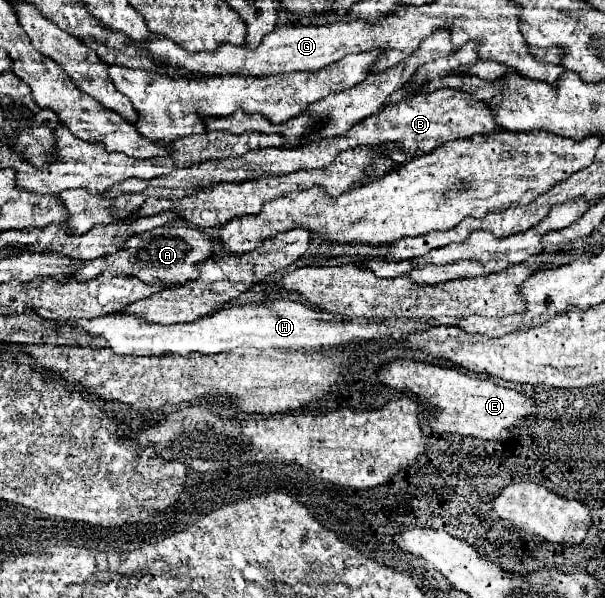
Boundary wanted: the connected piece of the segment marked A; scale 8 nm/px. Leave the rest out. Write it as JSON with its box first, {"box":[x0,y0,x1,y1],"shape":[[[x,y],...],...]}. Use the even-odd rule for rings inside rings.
{"box":[71,224,215,286],"shape":[[[167,224],[155,230],[149,230],[147,234],[131,236],[125,242],[123,250],[109,254],[107,258],[95,258],[91,262],[79,262],[79,260],[71,260],[71,262],[79,266],[79,274],[75,274],[75,280],[91,280],[103,274],[105,270],[117,270],[127,276],[135,276],[147,284],[163,282],[163,286],[171,286],[171,284],[185,284],[189,280],[195,280],[197,278],[195,264],[213,256],[213,252],[215,252],[213,240],[203,230],[191,228],[191,226]]]}

